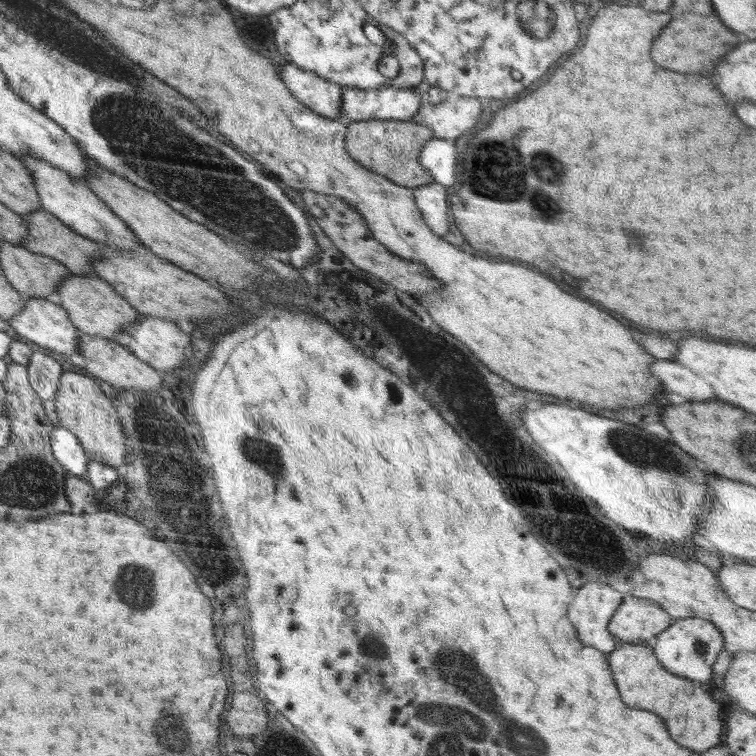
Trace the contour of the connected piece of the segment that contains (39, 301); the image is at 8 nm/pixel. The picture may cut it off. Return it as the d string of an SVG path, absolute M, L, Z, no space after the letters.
M27 297L24 307L20 313L9 320L10 326L18 335L28 341L36 343L41 349L54 351L58 354L78 360L76 343L76 326L72 324L67 314L67 309L58 304L55 299L44 299L44 297Z

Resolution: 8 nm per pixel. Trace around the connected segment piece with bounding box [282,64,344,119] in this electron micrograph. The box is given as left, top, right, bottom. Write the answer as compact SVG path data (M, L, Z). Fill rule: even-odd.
M288 64L282 70L282 80L300 103L329 119L339 119L344 89L341 85L320 78L313 72L306 72L294 64Z

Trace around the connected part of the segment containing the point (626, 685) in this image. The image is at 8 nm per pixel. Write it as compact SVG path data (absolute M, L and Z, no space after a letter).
M619 644L616 650L606 654L606 660L610 665L610 670L614 675L618 692L622 696L624 704L628 704L630 708L642 708L642 710L650 710L650 712L660 714L664 718L664 724L670 730L670 736L680 746L686 746L686 748L700 753L717 746L724 723L723 719L720 718L720 713L724 710L723 706L715 702L702 685L668 672L656 658L651 644Z

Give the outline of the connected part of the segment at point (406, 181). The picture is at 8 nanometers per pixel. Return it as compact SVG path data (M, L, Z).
M408 120L354 121L347 125L345 149L348 155L366 169L392 179L392 182L415 189L432 182L432 175L418 164L418 156L424 145L434 138L431 128Z

